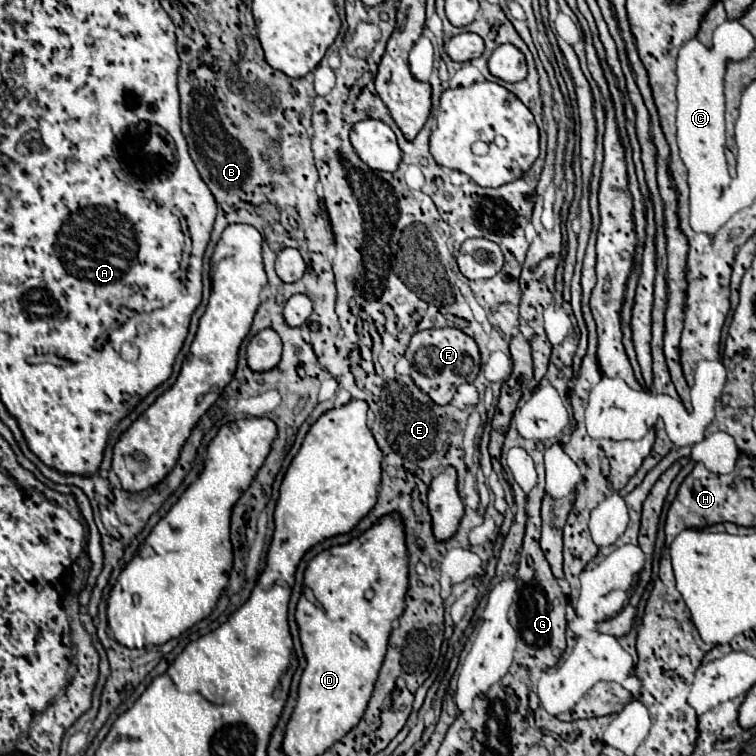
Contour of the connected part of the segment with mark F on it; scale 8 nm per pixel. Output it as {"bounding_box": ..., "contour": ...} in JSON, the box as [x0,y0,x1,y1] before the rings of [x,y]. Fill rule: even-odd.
{"bounding_box":[406,327,480,405],"contour":[[[456,327],[418,331],[406,349],[406,359],[412,363],[410,375],[416,385],[438,405],[450,403],[456,389],[462,383],[472,383],[480,371],[480,353],[476,341]]]}

